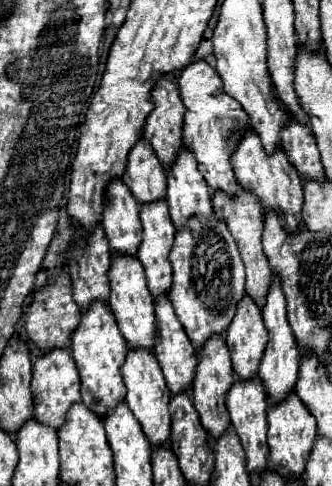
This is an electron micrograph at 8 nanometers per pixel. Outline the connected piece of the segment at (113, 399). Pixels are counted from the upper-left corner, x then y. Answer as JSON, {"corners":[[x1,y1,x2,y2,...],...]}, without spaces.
{"corners":[[95,301,87,311,83,311,81,323,71,339,71,355,81,375,83,405,87,405,97,417,103,419,103,415,119,405,127,393,121,377,121,365,127,357,127,343,115,323,111,309,105,303]]}

